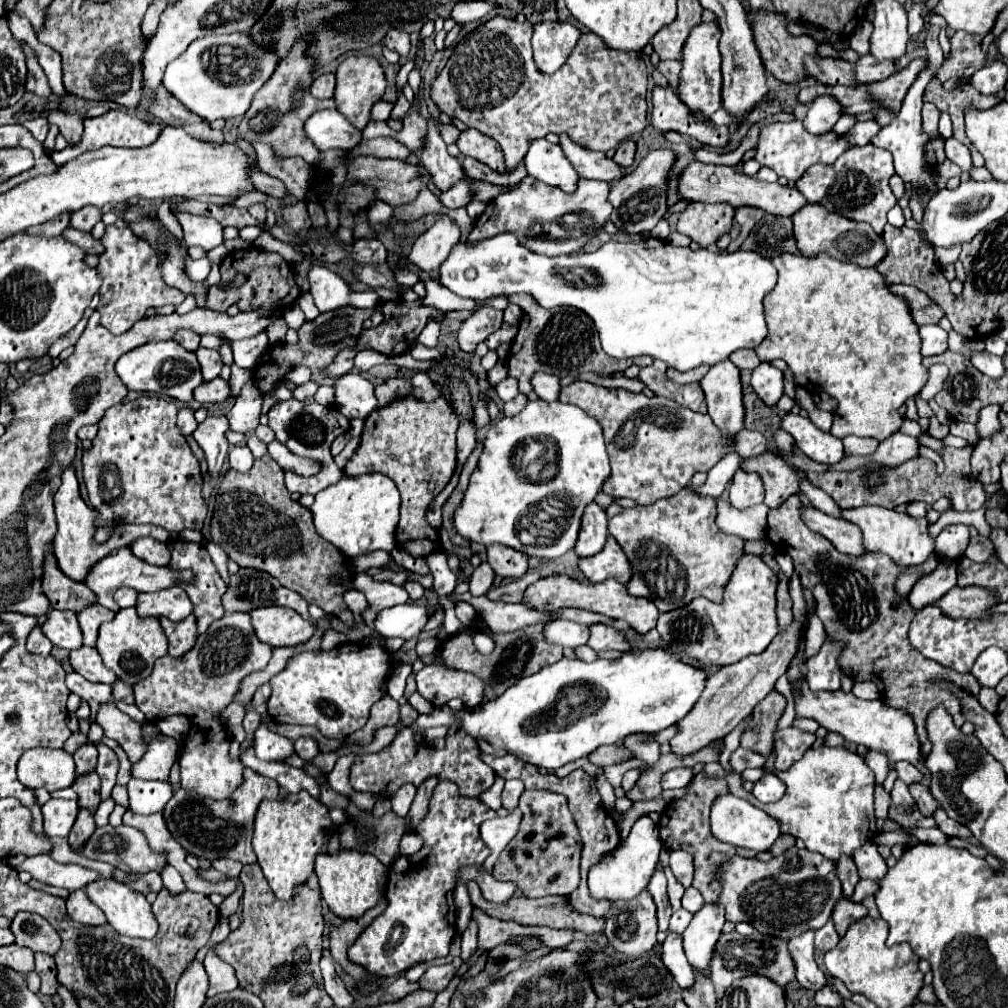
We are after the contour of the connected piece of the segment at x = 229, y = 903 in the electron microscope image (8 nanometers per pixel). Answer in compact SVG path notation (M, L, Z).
M240 882L237 889L231 895L226 897L223 903L219 906L221 918L229 919L230 916L238 910L239 901L243 895L243 892L244 886L242 882Z

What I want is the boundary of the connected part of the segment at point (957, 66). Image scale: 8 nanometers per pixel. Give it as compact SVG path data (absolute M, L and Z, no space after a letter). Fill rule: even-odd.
M957 31L951 37L951 57L947 57L947 63L943 63L937 79L947 81L949 77L973 77L973 73L987 63L987 55L981 50L983 37Z

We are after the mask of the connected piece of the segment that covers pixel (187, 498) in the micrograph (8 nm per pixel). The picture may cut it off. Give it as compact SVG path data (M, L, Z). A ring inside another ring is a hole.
M139 397L129 403L113 405L105 411L103 419L97 423L99 433L93 439L89 451L83 453L83 481L87 487L89 503L97 511L95 517L95 541L105 543L111 539L115 525L125 523L153 523L167 531L181 533L183 529L201 529L207 505L201 497L203 477L199 461L193 457L185 437L177 429L177 405L173 401Z

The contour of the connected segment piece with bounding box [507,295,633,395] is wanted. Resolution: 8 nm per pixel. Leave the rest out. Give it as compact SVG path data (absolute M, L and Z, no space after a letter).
M517 295L511 303L523 309L523 319L519 325L519 333L511 343L509 351L509 377L517 379L519 391L531 391L531 375L537 371L545 371L557 377L579 377L581 373L597 373L597 375L611 375L615 371L625 371L633 365L633 359L611 359L599 343L599 335L595 325L591 323L589 315L573 307L555 307L543 309L535 299L529 295Z

